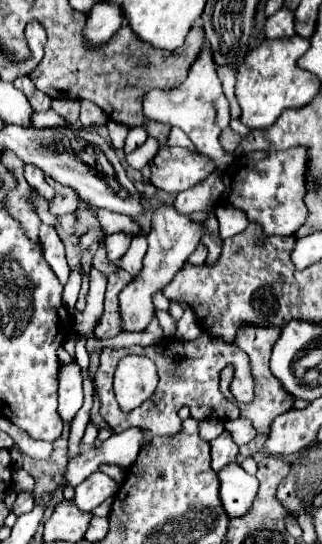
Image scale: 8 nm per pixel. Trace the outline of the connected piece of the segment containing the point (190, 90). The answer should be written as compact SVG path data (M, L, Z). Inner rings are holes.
M207 45L201 51L201 55L197 57L197 61L193 63L193 69L189 71L189 77L185 79L185 83L181 83L175 89L169 89L169 91L167 89L149 89L145 93L143 113L145 113L145 119L149 119L149 121L159 121L159 123L167 123L167 125L175 125L175 127L183 129L187 133L187 137L193 141L193 145L215 161L217 169L225 169L233 161L233 157L227 155L217 141L219 133L229 125L229 101L223 95L221 81L217 77L215 63L211 59L211 51Z

